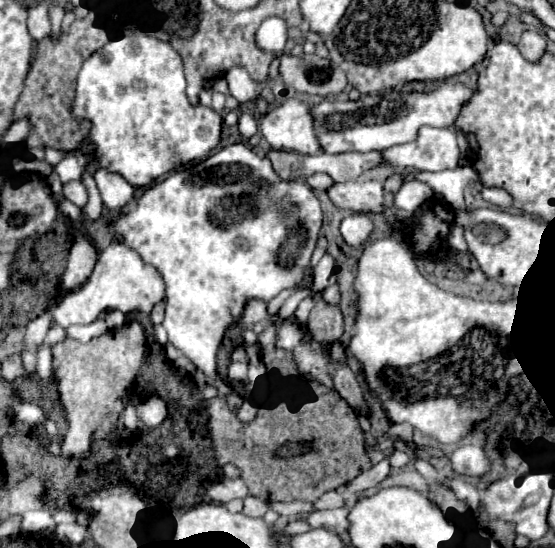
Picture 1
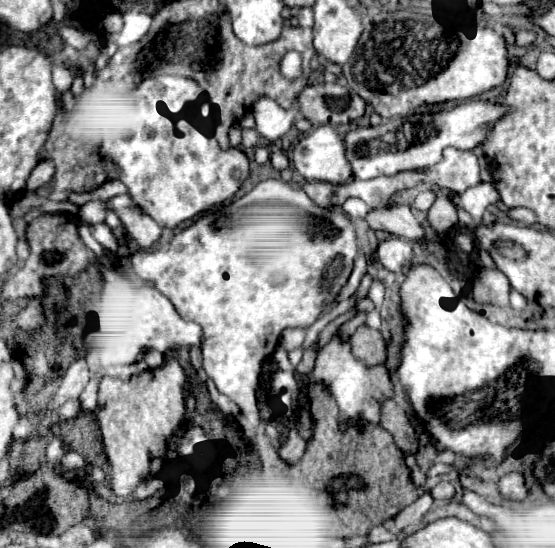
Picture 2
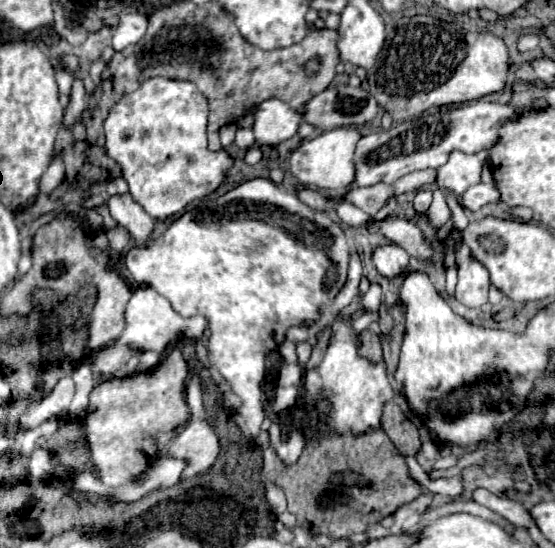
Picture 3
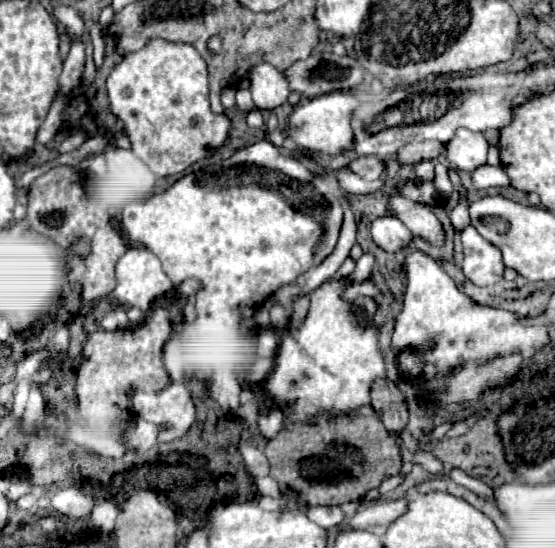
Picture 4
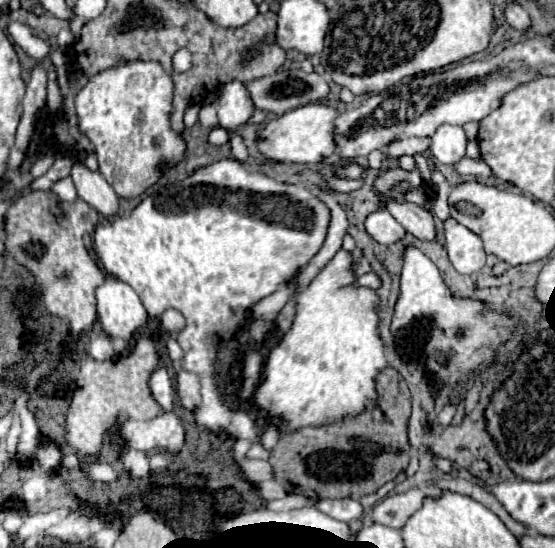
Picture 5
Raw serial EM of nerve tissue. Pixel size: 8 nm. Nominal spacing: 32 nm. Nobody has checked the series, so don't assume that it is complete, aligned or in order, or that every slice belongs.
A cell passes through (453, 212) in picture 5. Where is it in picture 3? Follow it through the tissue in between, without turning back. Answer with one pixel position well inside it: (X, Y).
(531, 265)

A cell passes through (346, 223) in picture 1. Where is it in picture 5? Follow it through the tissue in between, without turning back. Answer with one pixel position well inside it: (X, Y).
(387, 230)

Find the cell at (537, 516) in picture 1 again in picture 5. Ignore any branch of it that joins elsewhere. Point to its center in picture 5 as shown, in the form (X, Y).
(540, 506)

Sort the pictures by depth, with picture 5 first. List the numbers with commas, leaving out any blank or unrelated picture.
5, 4, 3, 2, 1

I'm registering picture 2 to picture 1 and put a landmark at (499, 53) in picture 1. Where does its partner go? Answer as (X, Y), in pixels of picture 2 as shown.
(517, 75)

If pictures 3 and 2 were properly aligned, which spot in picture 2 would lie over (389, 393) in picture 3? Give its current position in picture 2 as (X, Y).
(393, 393)

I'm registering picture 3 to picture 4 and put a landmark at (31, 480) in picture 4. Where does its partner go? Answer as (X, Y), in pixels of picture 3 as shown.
(39, 533)

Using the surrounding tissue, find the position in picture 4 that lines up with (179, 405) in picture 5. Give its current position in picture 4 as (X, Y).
(191, 378)

